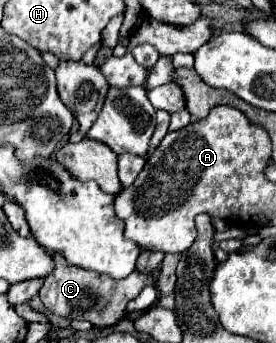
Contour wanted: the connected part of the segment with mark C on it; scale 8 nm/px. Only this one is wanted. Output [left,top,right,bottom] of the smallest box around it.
[39,256,151,326]

